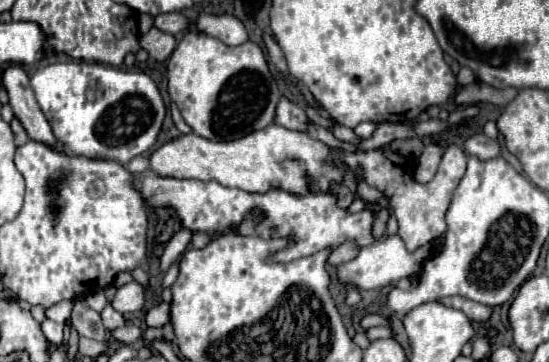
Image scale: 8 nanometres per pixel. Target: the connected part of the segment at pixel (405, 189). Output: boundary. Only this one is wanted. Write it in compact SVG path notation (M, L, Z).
M449 145L443 153L437 175L425 185L419 185L413 181L411 165L407 161L389 161L389 159L405 159L399 153L393 153L389 147L381 147L381 149L365 151L365 153L343 153L343 155L337 155L337 159L343 159L353 171L361 167L363 179L367 181L367 185L381 189L385 197L391 199L395 219L399 223L399 237L405 241L409 251L429 245L431 241L439 239L445 233L445 211L467 167L467 153L463 151L463 147Z

